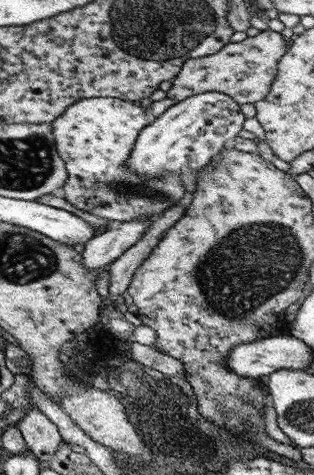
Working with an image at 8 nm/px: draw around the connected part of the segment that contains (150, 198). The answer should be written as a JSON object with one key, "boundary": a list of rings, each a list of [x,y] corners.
{"boundary":[[[112,97],[81,99],[66,107],[50,123],[55,147],[67,169],[68,179],[64,199],[80,211],[88,211],[112,222],[124,223],[132,219],[159,217],[166,209],[177,205],[186,196],[180,172],[160,178],[142,179],[126,166],[134,150],[138,135],[148,119],[139,103]]]}

